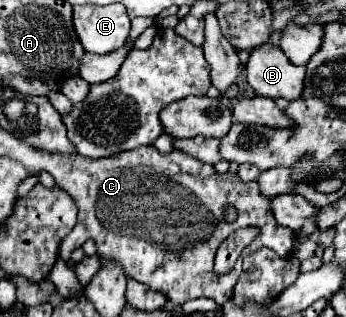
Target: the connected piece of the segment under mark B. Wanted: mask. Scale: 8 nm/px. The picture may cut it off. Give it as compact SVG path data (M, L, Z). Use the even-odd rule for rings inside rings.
M263 44L251 50L245 64L249 86L267 98L297 100L303 92L303 66L293 66L289 58L273 44Z

